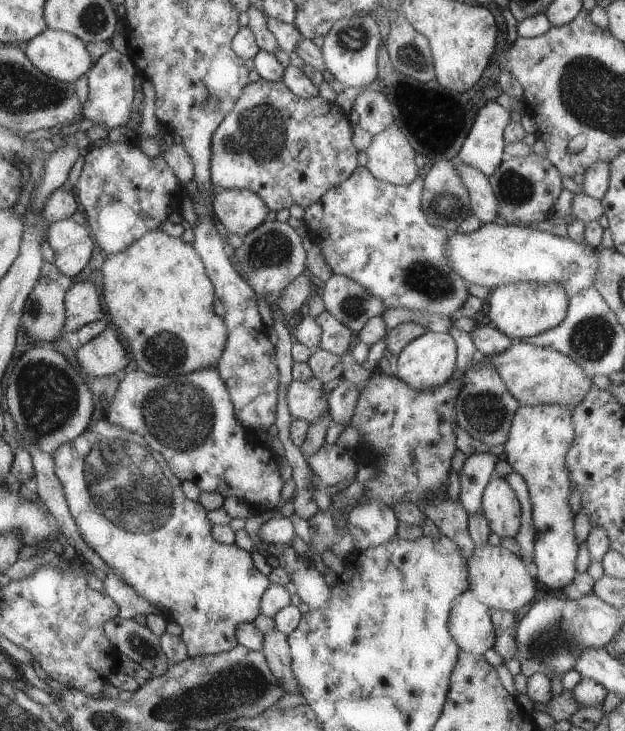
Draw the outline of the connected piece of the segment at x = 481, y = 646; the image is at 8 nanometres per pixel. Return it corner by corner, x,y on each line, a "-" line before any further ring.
466,590
454,598
448,628
459,650
484,655
496,643
491,608

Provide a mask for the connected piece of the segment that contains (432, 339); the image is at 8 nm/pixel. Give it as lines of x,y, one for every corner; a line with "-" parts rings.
427,330
422,336
414,338
398,356
398,370
395,376
404,380
416,390
428,390
442,386
453,376
456,369
457,346
450,333
438,333

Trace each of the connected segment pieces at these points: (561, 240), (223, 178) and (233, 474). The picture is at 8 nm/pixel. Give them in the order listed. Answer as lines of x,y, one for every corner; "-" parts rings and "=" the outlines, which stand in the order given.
496,222
483,224
479,230
472,234
450,233
450,238
446,242
446,260
448,260
450,268
454,268
462,278
466,278
472,285
494,288
516,284
516,282
540,282
540,284
558,282
558,286
564,286
568,299
586,288
593,287
596,272
600,268
598,247
594,248
588,242
578,243
570,236
555,236
546,226
533,230
530,227
522,227
517,224
496,224
=
258,80
242,88
234,108
212,136
211,182
225,190
252,190
256,192
269,211
290,209
294,204
303,209
320,201
333,187
346,181
359,168
358,150
352,143
354,118
336,103
314,98
299,98
282,81
=
214,366
214,368
204,368
204,370
194,370
194,372
188,372
188,374
182,374
182,376
151,376
140,369
137,369
135,372
130,372
124,380
119,382
118,390
116,390
116,394
114,394
112,402
110,402
110,408
106,410
105,417
110,424
114,424
114,426
122,426
124,430
142,436
142,438
146,440
147,446
152,451
162,454
162,457
166,460
170,470
174,472
174,476
176,476
176,478
181,482
190,481
195,483
200,491
206,491
208,493
218,492
224,497
224,499
238,498
238,500
246,502
246,504
250,506
250,509
246,511
246,515
256,515
278,510
277,504
282,498
284,482
282,481
279,472
277,454
272,449
268,448
264,441
260,440
256,430
245,428
237,420
235,409
232,405
232,398
230,398
230,392
228,392
228,388
226,388
226,384
224,384
224,380
220,377
216,366

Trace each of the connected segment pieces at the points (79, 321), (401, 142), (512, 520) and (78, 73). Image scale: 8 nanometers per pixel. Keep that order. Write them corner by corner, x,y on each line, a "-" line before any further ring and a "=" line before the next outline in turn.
92,282
77,283
65,294
66,323
63,334
77,332
86,324
105,319
100,294
=
394,122
386,126
384,132
372,136
372,144
367,148
366,154
368,155
367,170
374,178
382,182
392,185
408,185
421,176
415,164
414,148
=
506,478
492,479
483,493
483,513
488,520
491,533
496,533
500,538
510,536
514,538
521,526
521,505
514,488
506,482
=
48,28
24,45
32,64
58,81
74,84
94,65
87,44
65,31

